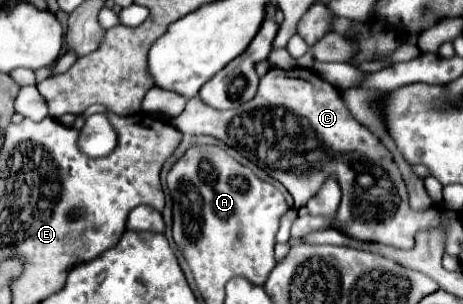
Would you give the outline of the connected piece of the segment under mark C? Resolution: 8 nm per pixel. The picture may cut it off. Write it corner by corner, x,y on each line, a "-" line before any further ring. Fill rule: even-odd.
270,69
260,79
256,97
230,111
218,111
198,97
188,99
184,113
172,125
182,133
212,135
228,147
242,151
242,155
290,191
294,205
306,205
326,177
336,177
342,187
336,223
346,235
364,235
368,241
392,247
414,247
414,235
436,223
434,211
414,211
408,205
408,191
392,153
368,127
354,119
340,91
310,69
-
364,171
374,171
370,187
358,183
358,173
-
360,213
390,215
382,221
362,221

